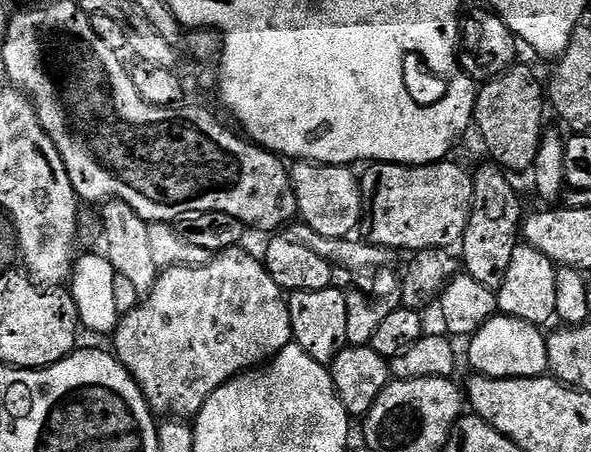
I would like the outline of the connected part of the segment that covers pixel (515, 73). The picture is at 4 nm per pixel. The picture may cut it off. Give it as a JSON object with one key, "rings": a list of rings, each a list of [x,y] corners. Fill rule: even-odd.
{"rings":[[[514,64],[506,73],[484,82],[478,88],[477,102],[473,108],[475,133],[477,129],[486,151],[494,157],[490,158],[510,174],[520,169],[532,170],[546,128],[547,93],[542,78],[540,81],[527,66],[521,64]]]}

